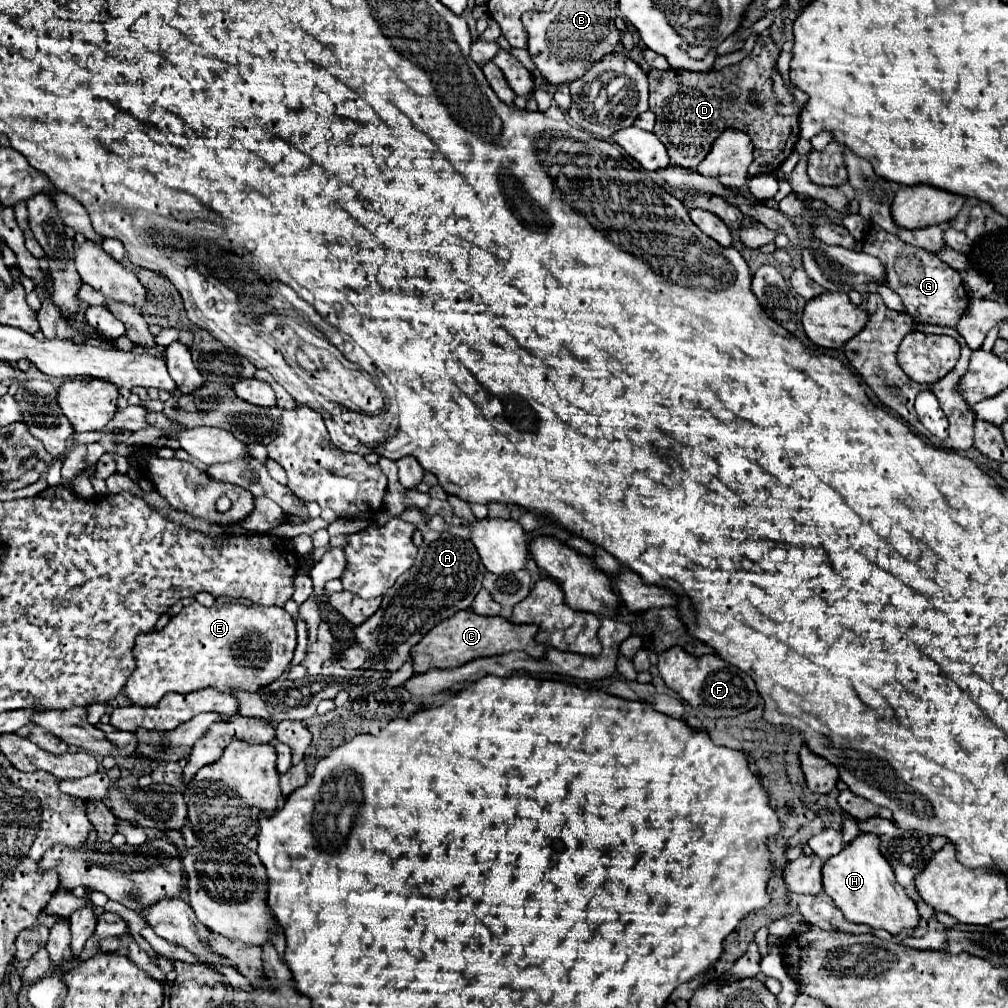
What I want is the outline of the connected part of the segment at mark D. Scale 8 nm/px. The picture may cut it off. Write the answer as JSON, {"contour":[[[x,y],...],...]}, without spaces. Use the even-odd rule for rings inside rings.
{"contour":[[[758,38],[756,48],[752,50],[752,54],[748,58],[744,58],[742,62],[738,62],[734,66],[726,66],[720,72],[714,72],[714,70],[710,70],[710,72],[680,72],[680,70],[660,72],[660,70],[650,70],[648,72],[650,110],[656,114],[656,120],[658,120],[658,124],[654,126],[654,134],[666,146],[670,162],[674,166],[696,170],[696,166],[710,152],[714,140],[724,130],[736,128],[736,130],[746,132],[752,140],[752,146],[754,146],[754,162],[752,162],[752,170],[748,170],[748,172],[760,174],[760,172],[776,172],[778,170],[778,166],[794,152],[794,146],[800,138],[798,116],[802,112],[802,92],[798,88],[788,88],[790,94],[794,96],[792,104],[780,104],[780,100],[776,98],[776,94],[772,90],[772,68],[778,60],[778,54],[780,52],[770,38]],[[750,92],[758,92],[760,106],[754,106],[754,104],[748,102]]]}

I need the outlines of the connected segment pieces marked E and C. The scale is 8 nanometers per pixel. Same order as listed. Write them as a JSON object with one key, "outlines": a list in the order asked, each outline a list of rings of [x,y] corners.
{"outlines":[[[[198,602],[184,606],[180,614],[172,616],[170,622],[158,632],[138,636],[134,646],[136,668],[124,686],[124,694],[130,704],[154,706],[168,692],[188,694],[202,688],[216,688],[218,692],[258,692],[260,688],[278,680],[290,666],[296,648],[296,624],[284,608],[278,606],[242,606],[238,602],[214,604],[206,608]]],[[[472,610],[458,612],[450,620],[434,626],[422,642],[412,648],[412,660],[416,674],[424,674],[430,668],[458,668],[470,660],[484,656],[500,656],[512,650],[526,650],[536,636],[538,628],[534,624],[514,624],[502,616],[478,616]]]]}

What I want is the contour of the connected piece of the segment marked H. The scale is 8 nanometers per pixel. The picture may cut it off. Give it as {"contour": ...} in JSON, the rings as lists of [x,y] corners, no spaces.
{"contour":[[[858,836],[838,856],[830,858],[824,864],[822,876],[824,892],[854,924],[882,928],[896,936],[902,930],[914,930],[920,922],[916,902],[906,894],[906,890],[900,884],[896,884],[890,864],[878,852],[878,836]]]}

